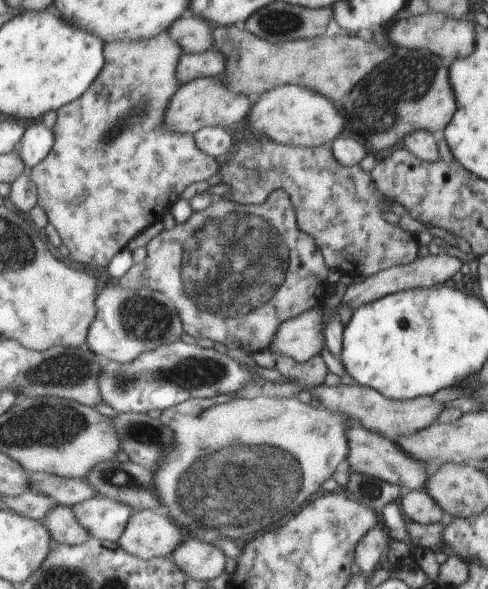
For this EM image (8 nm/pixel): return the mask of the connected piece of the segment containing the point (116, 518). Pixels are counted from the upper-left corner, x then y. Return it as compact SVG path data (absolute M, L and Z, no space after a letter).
M94 495L75 504L72 512L78 524L98 540L117 542L127 528L134 509L127 504L102 495Z

